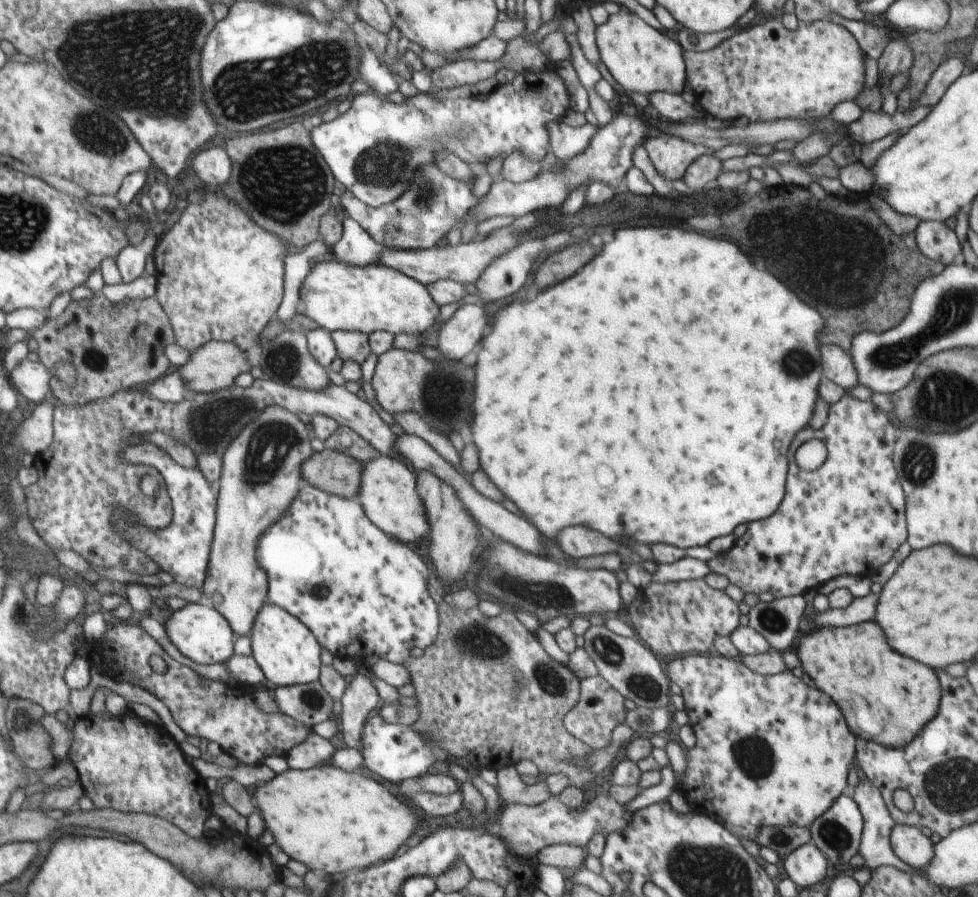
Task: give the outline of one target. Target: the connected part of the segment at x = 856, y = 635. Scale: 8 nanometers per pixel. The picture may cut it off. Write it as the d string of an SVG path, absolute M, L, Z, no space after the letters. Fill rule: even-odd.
M876 622L813 630L800 639L797 655L816 686L836 698L858 738L888 748L904 748L938 715L943 691L936 672L892 652Z

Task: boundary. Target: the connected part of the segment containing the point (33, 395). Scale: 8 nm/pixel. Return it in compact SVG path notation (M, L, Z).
M27 358L11 372L11 384L23 401L32 400L39 405L54 391L54 372L42 360Z

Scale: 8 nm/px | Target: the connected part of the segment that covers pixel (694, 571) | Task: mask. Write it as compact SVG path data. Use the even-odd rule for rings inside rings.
M682 557L673 563L658 564L652 582L678 582L704 578L711 573L710 566L698 558Z

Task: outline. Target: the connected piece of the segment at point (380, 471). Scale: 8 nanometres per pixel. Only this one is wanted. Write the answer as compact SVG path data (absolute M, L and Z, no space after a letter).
M380 455L363 463L363 478L357 496L359 505L380 530L400 542L423 545L430 536L427 511L418 490L418 476L397 459Z

